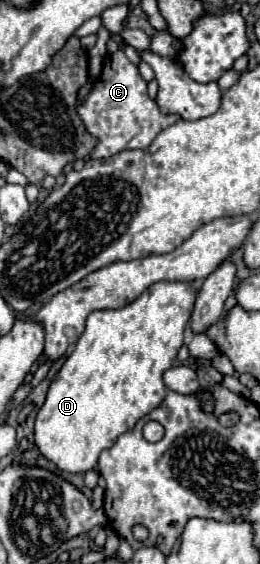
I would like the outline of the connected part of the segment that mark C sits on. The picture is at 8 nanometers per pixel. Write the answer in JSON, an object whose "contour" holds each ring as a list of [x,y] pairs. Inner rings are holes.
{"contour":[[[123,49],[105,57],[103,73],[93,83],[89,95],[77,101],[77,113],[85,123],[85,129],[99,139],[93,151],[95,159],[107,159],[125,149],[147,149],[159,131],[173,125],[179,117],[167,117],[159,113],[159,107],[147,95],[147,83],[139,75],[137,65],[133,65]]]}

